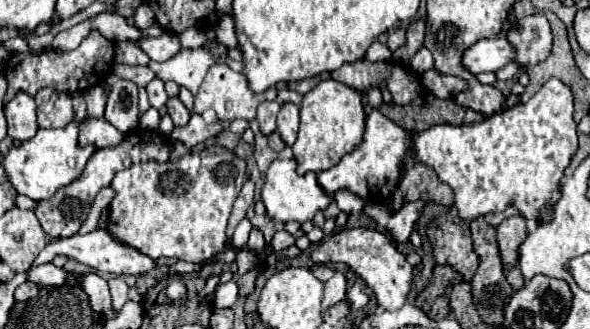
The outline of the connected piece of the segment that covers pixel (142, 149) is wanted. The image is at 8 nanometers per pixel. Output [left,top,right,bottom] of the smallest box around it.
[35,131,169,239]

